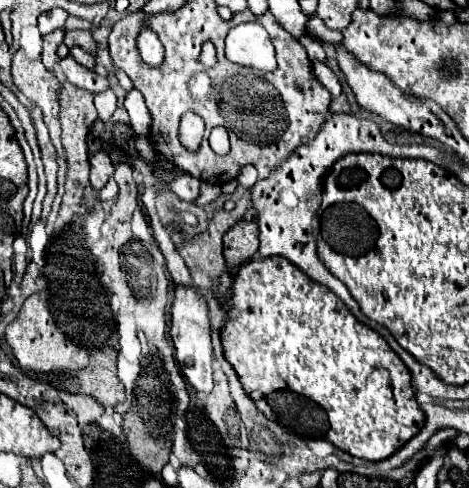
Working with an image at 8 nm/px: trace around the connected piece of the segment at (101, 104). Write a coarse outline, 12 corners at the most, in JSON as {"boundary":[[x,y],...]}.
{"boundary":[[111,90],[95,94],[95,108],[103,122],[113,116],[117,104]]}

